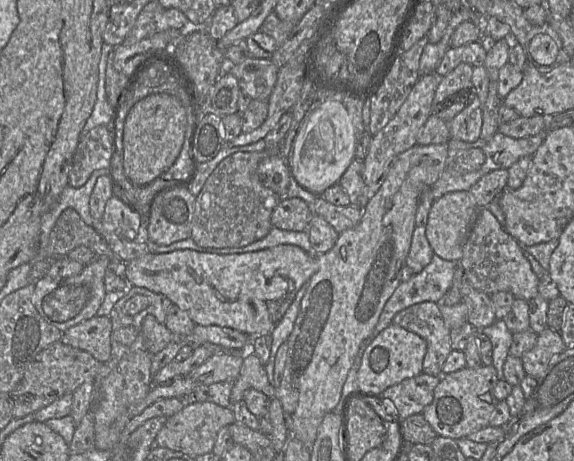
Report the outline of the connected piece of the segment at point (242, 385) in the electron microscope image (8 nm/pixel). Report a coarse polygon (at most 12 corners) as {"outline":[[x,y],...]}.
{"outline":[[253,339],[243,358],[230,396],[231,404],[243,400],[248,389],[271,400],[276,389],[255,354]]}

